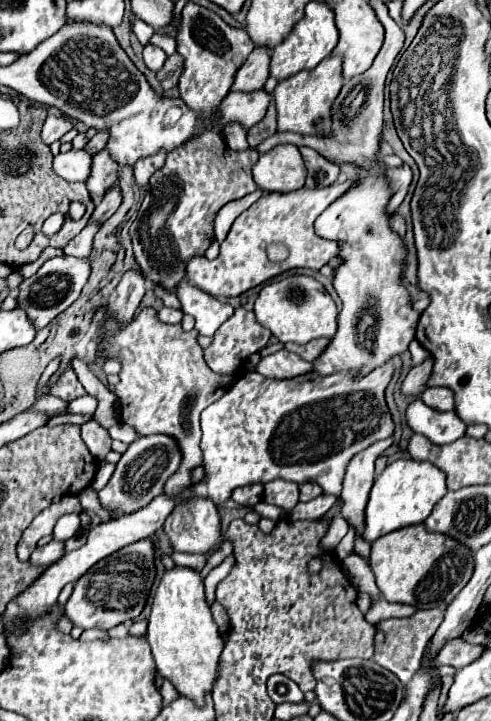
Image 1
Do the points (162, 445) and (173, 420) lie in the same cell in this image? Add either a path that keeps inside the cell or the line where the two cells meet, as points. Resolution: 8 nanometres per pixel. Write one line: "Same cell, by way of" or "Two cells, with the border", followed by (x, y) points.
Two cells, with the border (138, 437), (145, 437), (149, 434), (166, 434), (177, 440), (182, 452), (181, 465), (178, 467), (177, 472), (169, 479), (166, 479), (165, 485)

